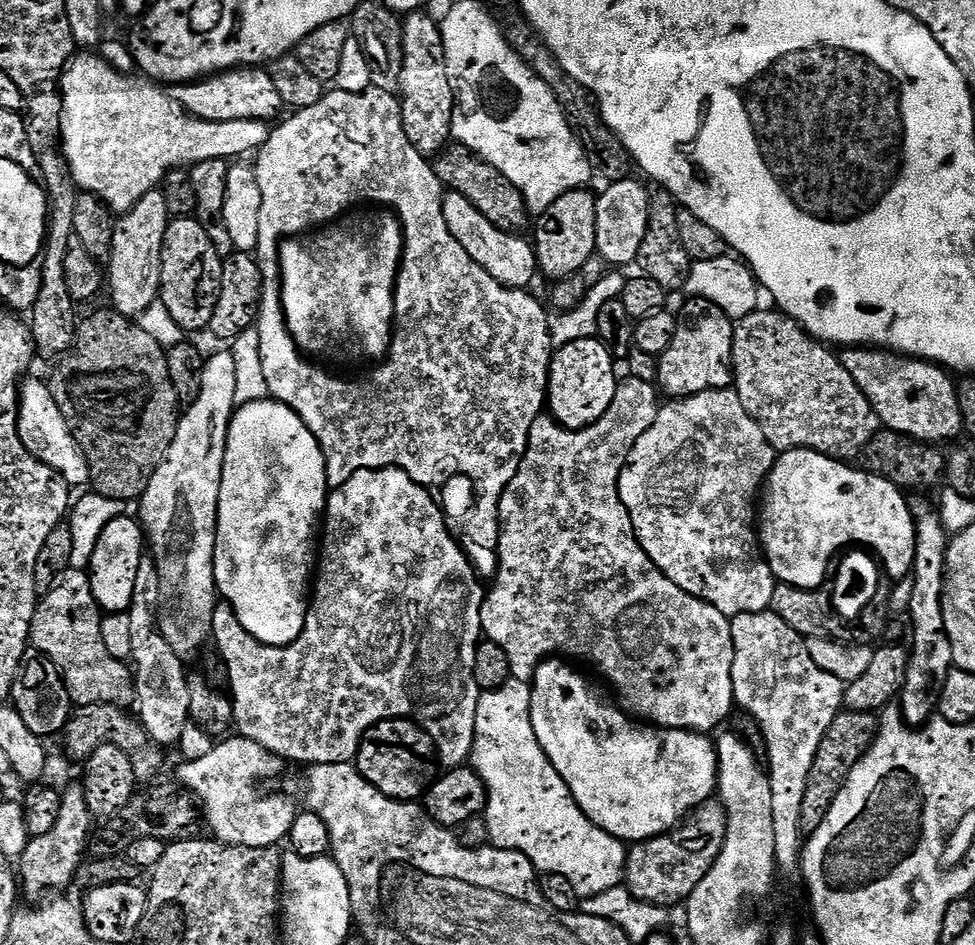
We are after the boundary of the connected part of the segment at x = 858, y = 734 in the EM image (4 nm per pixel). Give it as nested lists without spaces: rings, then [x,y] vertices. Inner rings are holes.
[[[840,711],[830,722],[830,730],[822,738],[818,746],[818,754],[814,754],[814,766],[810,770],[810,778],[806,782],[806,794],[802,798],[801,828],[811,834],[822,826],[826,814],[830,814],[830,806],[834,806],[834,798],[838,798],[838,790],[850,778],[850,770],[858,766],[858,762],[870,750],[876,737],[878,720],[871,712]]]

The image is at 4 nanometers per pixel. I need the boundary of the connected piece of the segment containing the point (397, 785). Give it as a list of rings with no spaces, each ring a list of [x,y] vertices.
[[[383,720],[368,728],[360,741],[354,766],[391,800],[416,802],[432,787],[438,775],[436,744],[432,735],[414,720]]]

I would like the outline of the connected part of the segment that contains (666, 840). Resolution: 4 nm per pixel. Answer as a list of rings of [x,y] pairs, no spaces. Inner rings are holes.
[[[716,798],[705,800],[692,809],[671,832],[651,836],[650,839],[633,843],[628,848],[623,883],[636,900],[661,906],[683,905],[698,886],[698,882],[706,878],[710,866],[714,866],[726,842],[727,829],[728,814],[723,804]]]

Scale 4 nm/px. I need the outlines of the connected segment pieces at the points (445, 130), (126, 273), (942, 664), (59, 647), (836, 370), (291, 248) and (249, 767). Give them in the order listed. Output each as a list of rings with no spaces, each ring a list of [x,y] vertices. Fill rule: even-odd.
[[[427,11],[409,12],[403,17],[402,74],[398,99],[406,138],[425,158],[435,158],[452,140],[452,112],[456,99],[446,70],[446,54],[439,23],[428,17]]]
[[[163,191],[147,192],[129,212],[116,220],[114,242],[106,262],[106,288],[112,291],[111,307],[123,316],[139,318],[160,295],[162,246],[170,223]]]
[[[912,500],[912,518],[916,521],[916,553],[910,577],[913,580],[911,601],[907,615],[912,618],[912,644],[908,653],[906,682],[898,697],[898,707],[907,724],[923,726],[937,715],[940,695],[946,678],[954,667],[952,647],[946,634],[946,618],[942,614],[944,597],[944,567],[950,533],[943,527],[935,503]]]
[[[69,567],[43,593],[32,619],[31,647],[49,656],[58,666],[73,705],[118,704],[135,701],[133,673],[125,661],[114,658],[102,642],[102,609],[92,593],[92,577],[83,568]]]
[[[771,310],[772,312],[764,311],[754,311],[746,319],[739,321],[738,327],[732,334],[734,390],[742,398],[742,406],[746,406],[746,410],[760,423],[762,434],[766,434],[770,446],[776,449],[777,453],[789,452],[792,448],[812,448],[815,452],[820,452],[824,456],[831,456],[833,460],[848,462],[853,459],[851,456],[859,457],[866,445],[874,439],[876,433],[881,431],[882,428],[878,414],[873,410],[872,404],[866,398],[866,394],[862,394],[858,382],[854,382],[854,378],[850,378],[850,370],[846,370],[841,357],[839,355],[835,356],[832,353],[835,351],[831,347],[813,340],[797,320],[791,320],[783,312],[779,310]]]
[[[380,210],[376,216],[376,220],[364,220],[361,224],[344,224],[345,222],[333,222],[327,226],[321,227],[319,230],[309,231],[307,234],[301,234],[295,238],[289,238],[280,245],[280,301],[284,307],[284,320],[288,324],[290,334],[294,338],[294,342],[300,347],[301,352],[312,358],[320,358],[316,356],[341,356],[344,360],[372,360],[379,361],[387,356],[388,347],[392,345],[392,330],[396,319],[396,276],[400,272],[400,259],[404,257],[404,227],[400,225],[400,217],[388,210]]]
[[[239,734],[231,735],[215,744],[218,745],[206,754],[180,765],[176,772],[177,777],[175,776],[177,783],[188,789],[199,800],[205,823],[208,822],[212,830],[211,835],[222,844],[247,848],[270,848],[283,843],[294,824],[298,806],[282,794],[258,796],[258,782],[280,775],[286,767],[285,761],[282,757],[266,750],[260,743]]]

